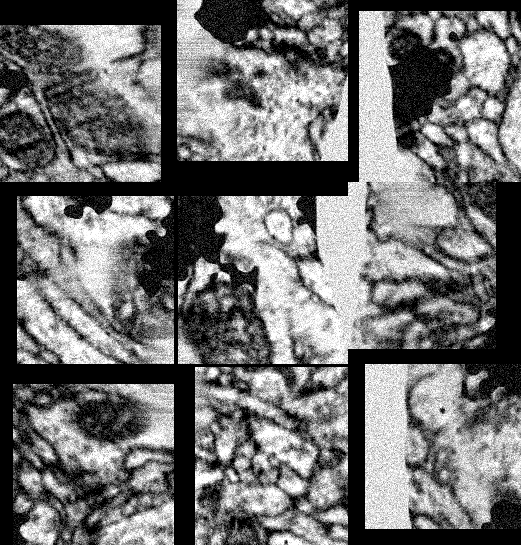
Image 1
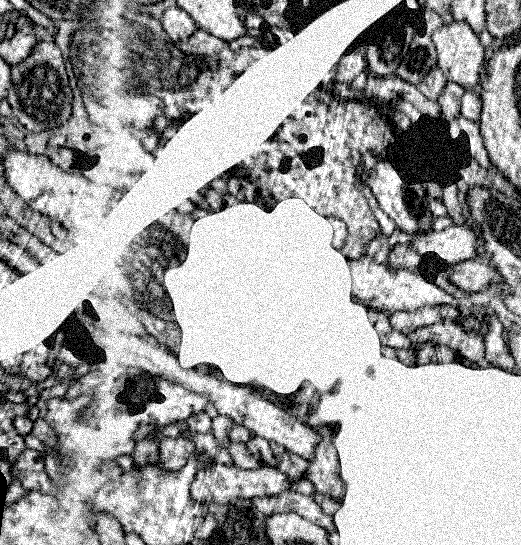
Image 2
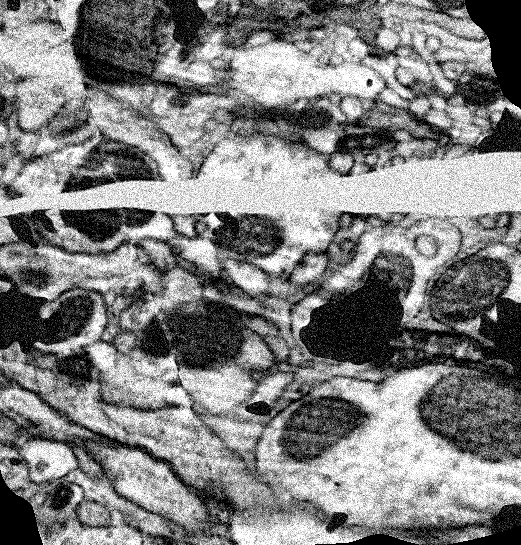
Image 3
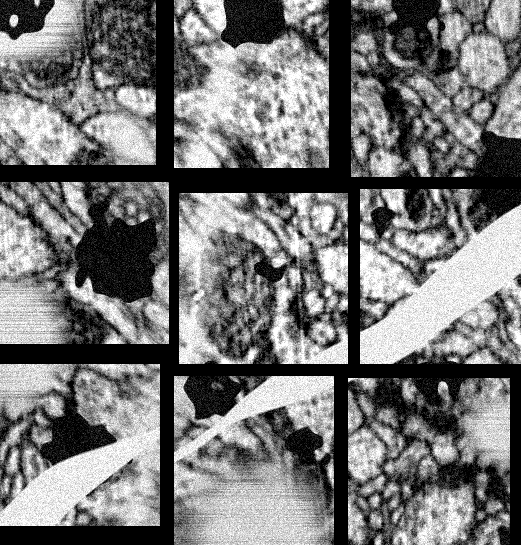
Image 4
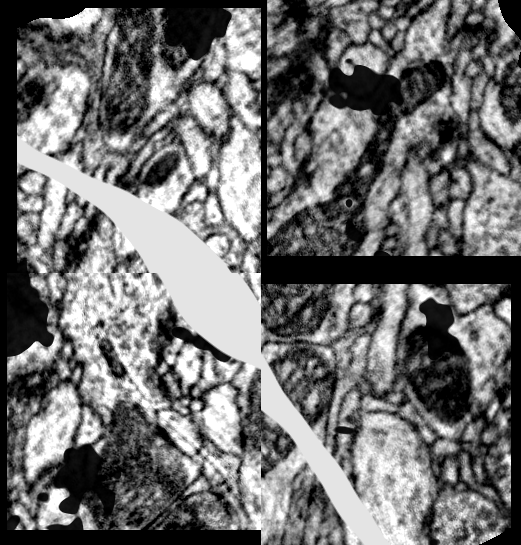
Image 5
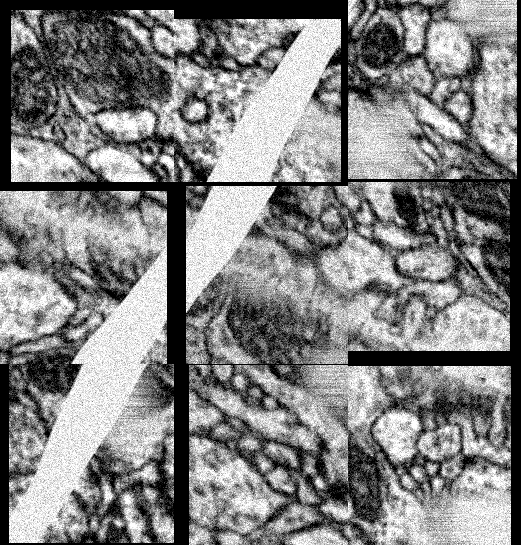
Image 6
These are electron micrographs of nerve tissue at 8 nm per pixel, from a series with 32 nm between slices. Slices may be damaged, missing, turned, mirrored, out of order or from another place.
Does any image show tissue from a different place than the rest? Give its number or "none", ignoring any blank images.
3

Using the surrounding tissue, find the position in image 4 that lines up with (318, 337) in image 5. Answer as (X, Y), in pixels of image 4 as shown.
(160, 268)

